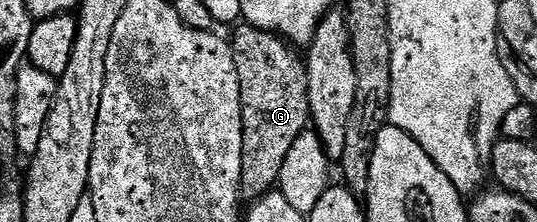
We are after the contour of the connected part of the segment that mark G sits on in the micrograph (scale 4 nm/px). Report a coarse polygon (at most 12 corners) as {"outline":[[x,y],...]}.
{"outline":[[239,25],[242,196],[277,187],[310,121],[285,38]]}

